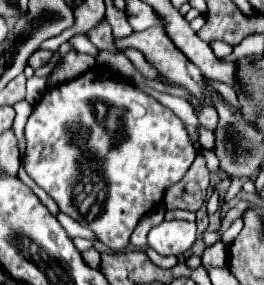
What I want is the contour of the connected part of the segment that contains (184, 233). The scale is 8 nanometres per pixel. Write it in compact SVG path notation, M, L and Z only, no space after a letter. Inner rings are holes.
M163 220L149 232L149 246L163 256L179 256L195 242L197 224L187 220Z

